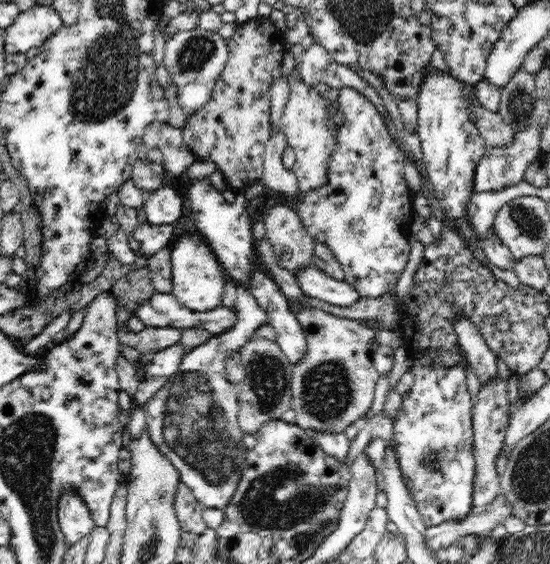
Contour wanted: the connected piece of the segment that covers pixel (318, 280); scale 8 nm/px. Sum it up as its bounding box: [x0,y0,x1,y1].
[293,264,360,306]

